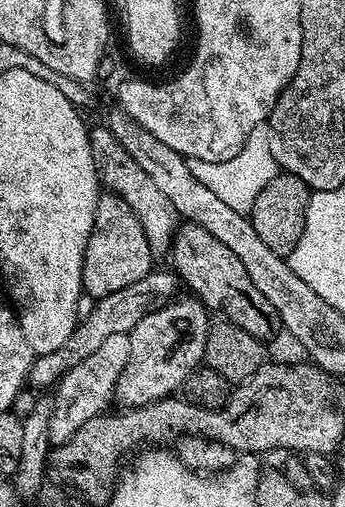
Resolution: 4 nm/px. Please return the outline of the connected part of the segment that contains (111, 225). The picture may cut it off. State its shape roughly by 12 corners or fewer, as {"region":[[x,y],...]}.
{"region":[[99,195],[81,287],[104,297],[152,271],[130,207]]}

